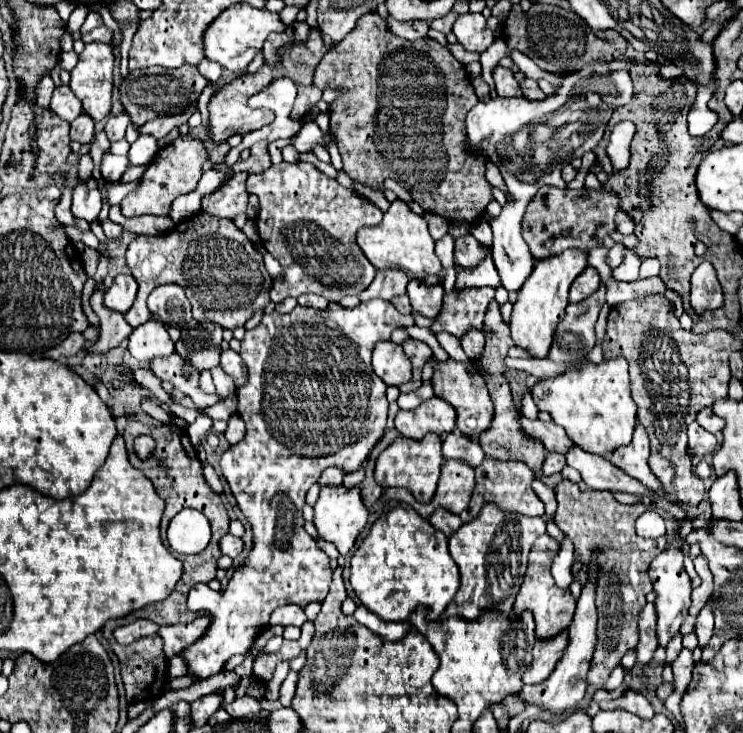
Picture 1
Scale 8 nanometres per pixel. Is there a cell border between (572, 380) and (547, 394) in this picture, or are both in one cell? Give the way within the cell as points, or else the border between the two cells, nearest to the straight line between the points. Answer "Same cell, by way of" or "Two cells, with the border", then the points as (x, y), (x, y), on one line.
Same cell, by way of (562, 393)

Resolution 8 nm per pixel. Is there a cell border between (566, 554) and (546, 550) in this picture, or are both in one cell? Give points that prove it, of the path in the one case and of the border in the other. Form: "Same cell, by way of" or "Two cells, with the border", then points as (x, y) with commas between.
Two cells, with the border (559, 548), (558, 553), (554, 557), (553, 563), (551, 565), (551, 574), (554, 578), (556, 585), (560, 587), (560, 589), (569, 588)

